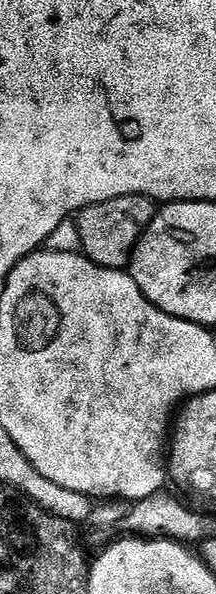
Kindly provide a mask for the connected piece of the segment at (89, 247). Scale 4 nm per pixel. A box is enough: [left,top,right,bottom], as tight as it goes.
[75,195,158,271]

